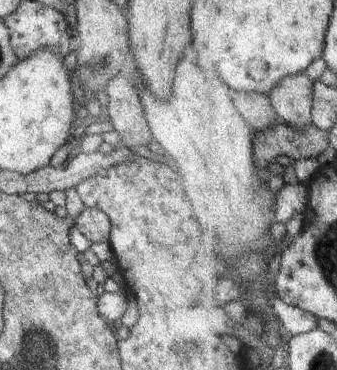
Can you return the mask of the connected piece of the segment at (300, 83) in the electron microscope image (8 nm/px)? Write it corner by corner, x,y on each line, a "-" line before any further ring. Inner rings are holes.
307,71
286,77
271,94
281,121
292,127
310,127
314,123
316,81

